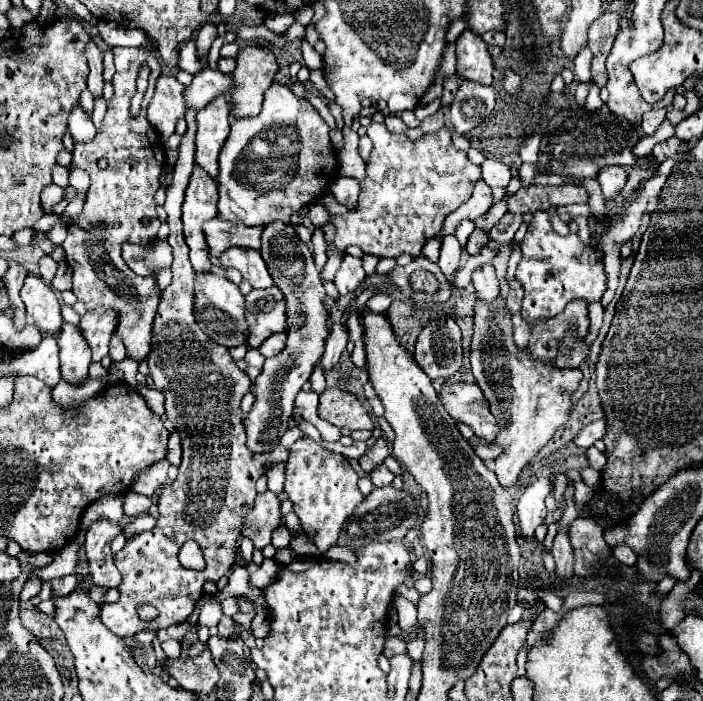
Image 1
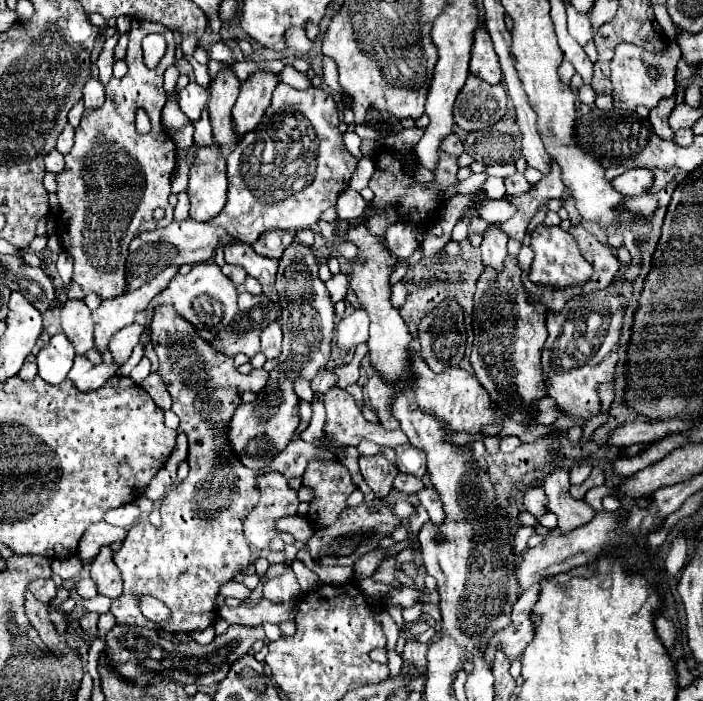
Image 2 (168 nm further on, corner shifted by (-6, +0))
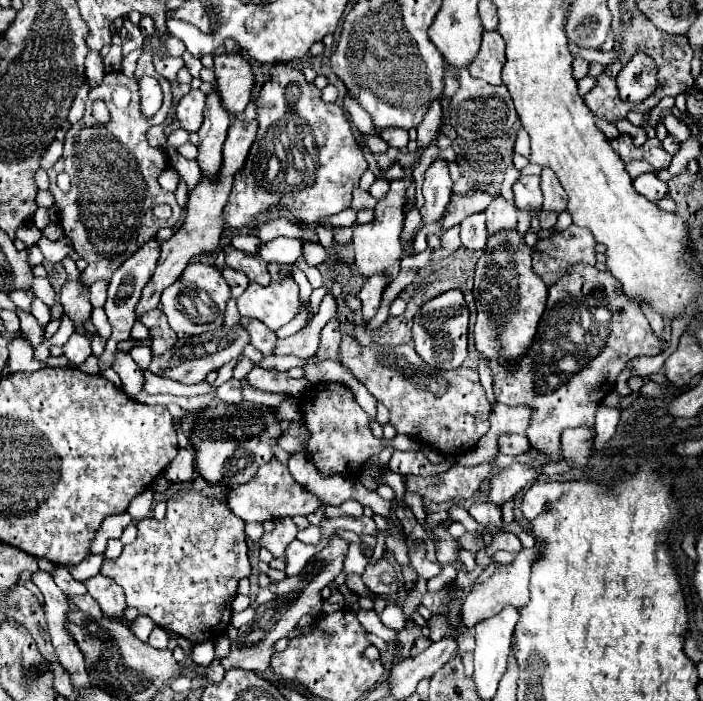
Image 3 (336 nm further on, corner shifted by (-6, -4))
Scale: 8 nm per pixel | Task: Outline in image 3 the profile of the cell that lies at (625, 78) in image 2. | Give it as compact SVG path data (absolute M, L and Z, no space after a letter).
M636 53L618 75L620 97L628 103L642 103L656 89L656 65L652 57Z

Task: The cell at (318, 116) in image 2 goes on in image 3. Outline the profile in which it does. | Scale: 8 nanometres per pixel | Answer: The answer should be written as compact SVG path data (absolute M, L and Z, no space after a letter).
M278 61L270 69L270 81L262 85L256 99L258 135L250 149L244 169L234 177L234 187L224 209L224 225L232 231L248 231L254 227L260 213L272 207L288 209L302 225L316 225L320 217L334 215L350 207L352 191L358 187L362 173L368 169L358 139L348 123L346 111L336 103L324 103L320 89L304 79L304 73L286 61Z

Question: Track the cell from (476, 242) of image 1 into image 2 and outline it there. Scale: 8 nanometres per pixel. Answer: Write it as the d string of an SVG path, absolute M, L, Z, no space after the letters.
M484 219L472 221L472 225L470 225L470 229L468 229L468 239L470 239L470 243L472 243L474 247L480 247L486 229L488 229L488 221L484 221Z

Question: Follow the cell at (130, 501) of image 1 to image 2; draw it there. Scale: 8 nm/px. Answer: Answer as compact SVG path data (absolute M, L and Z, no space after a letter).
M136 501L128 503L128 505L122 505L122 507L116 507L112 511L108 511L104 515L104 521L110 523L110 525L124 525L124 527L130 527L136 519L140 517L140 507Z

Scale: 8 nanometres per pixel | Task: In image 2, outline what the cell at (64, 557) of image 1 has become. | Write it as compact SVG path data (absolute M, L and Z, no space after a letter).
M100 521L100 523L94 523L86 529L86 533L82 535L80 539L80 545L78 545L78 551L76 551L76 557L82 561L82 563L88 563L96 557L96 551L102 547L102 545L110 545L114 541L120 541L126 537L126 529L122 527L114 527L114 525L108 525L106 521Z

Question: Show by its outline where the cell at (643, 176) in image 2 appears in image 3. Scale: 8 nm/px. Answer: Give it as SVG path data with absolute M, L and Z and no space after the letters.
M654 173L638 175L634 179L634 189L650 201L658 201L658 199L666 197L666 193L668 193L668 185L664 181L660 181Z

